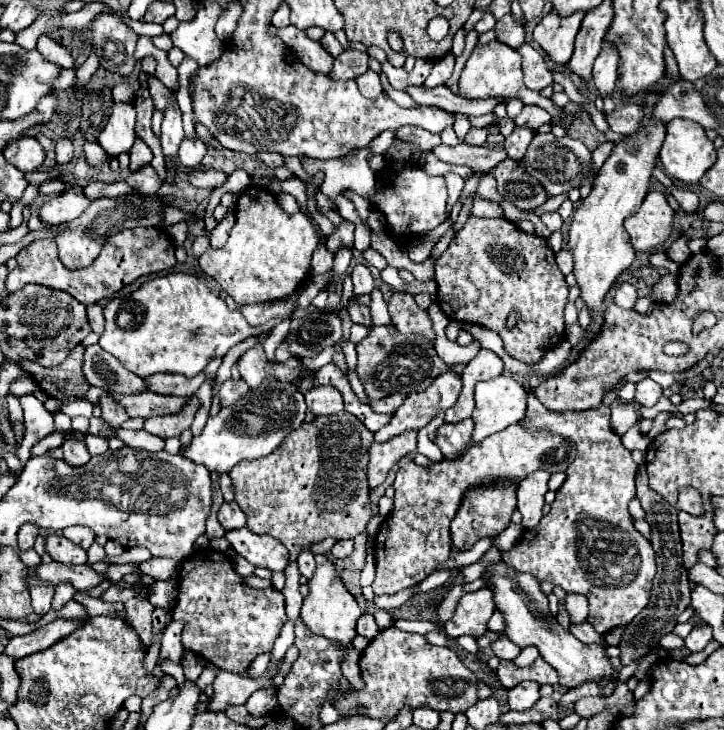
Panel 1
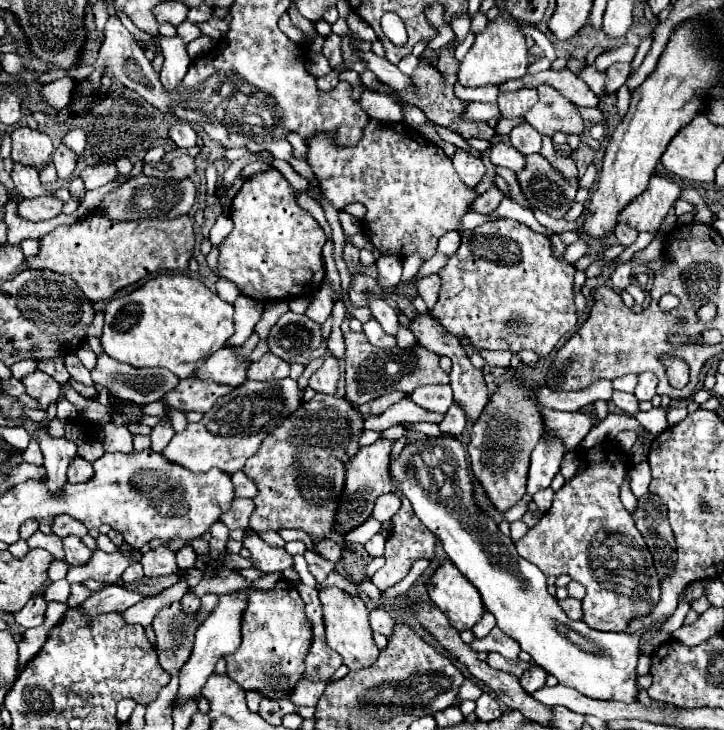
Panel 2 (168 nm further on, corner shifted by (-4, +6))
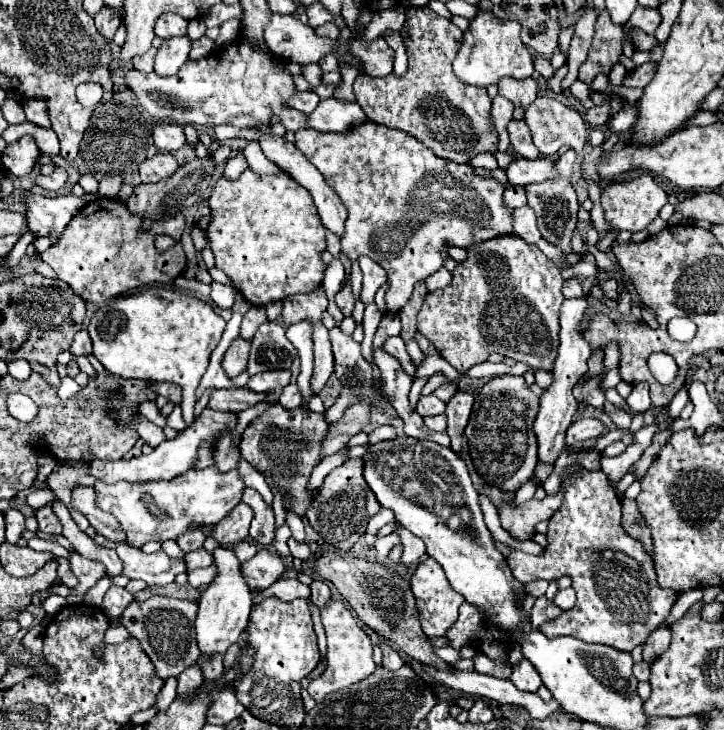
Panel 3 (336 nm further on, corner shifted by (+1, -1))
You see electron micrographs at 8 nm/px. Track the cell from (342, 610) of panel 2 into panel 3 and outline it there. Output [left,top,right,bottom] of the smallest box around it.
[307,600,375,704]

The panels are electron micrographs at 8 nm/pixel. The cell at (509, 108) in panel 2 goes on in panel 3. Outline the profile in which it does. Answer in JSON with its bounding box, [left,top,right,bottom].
[497,78,537,108]

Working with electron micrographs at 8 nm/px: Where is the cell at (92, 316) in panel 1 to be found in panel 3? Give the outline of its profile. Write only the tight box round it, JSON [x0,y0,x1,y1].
[69,328,91,356]

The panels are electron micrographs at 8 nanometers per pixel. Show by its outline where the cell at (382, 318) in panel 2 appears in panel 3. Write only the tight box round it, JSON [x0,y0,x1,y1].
[383,336,415,376]

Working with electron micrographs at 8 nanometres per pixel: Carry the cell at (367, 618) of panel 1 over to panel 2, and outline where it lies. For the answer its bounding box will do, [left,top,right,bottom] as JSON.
[370,609,394,639]

